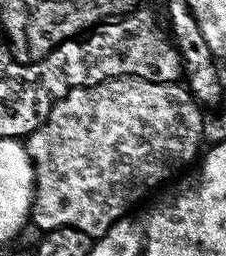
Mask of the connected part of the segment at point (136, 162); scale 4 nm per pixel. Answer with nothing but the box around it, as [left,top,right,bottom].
[24,77,204,239]

